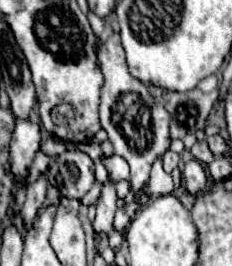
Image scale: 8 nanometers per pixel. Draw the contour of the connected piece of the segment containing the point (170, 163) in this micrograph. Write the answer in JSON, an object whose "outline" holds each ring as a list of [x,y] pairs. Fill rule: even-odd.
{"outline":[[[167,150],[165,154],[163,154],[163,168],[167,173],[172,173],[172,171],[178,167],[181,158],[179,154]]]}

